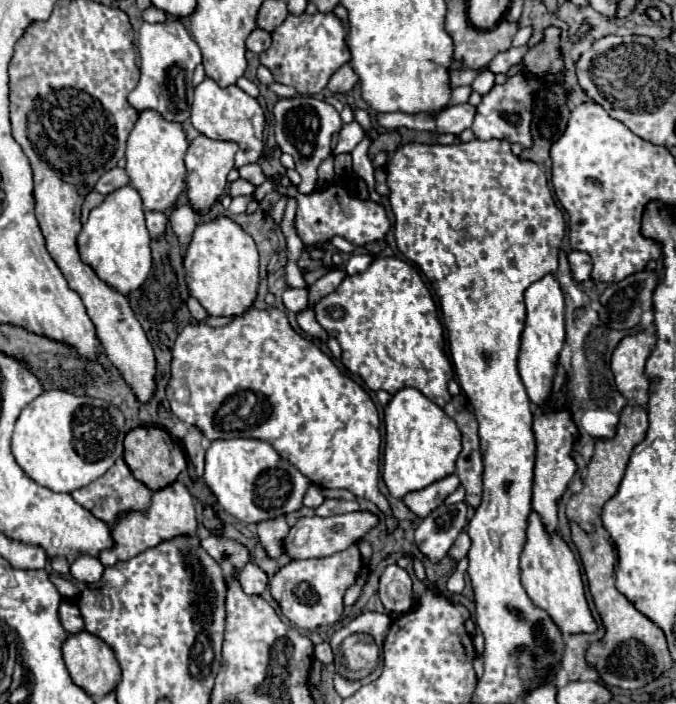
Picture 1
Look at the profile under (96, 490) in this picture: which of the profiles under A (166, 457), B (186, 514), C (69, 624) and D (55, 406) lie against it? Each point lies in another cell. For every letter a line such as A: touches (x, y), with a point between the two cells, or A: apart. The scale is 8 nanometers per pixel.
A: touches (136, 477)
B: touches (135, 510)
C: apart
D: touches (95, 478)

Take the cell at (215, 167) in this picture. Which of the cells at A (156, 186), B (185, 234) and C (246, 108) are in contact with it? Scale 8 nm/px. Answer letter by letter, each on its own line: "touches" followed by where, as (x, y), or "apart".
A: touches (185, 166)
B: touches (193, 210)
C: touches (224, 140)

